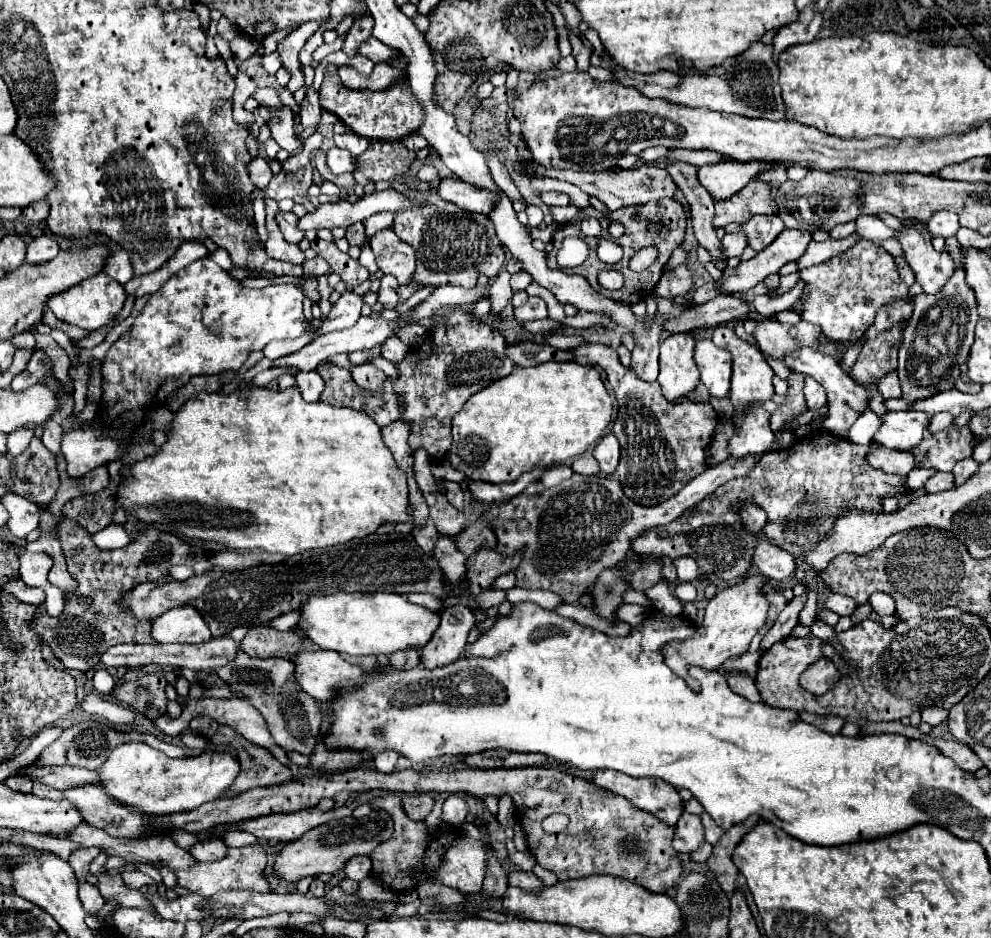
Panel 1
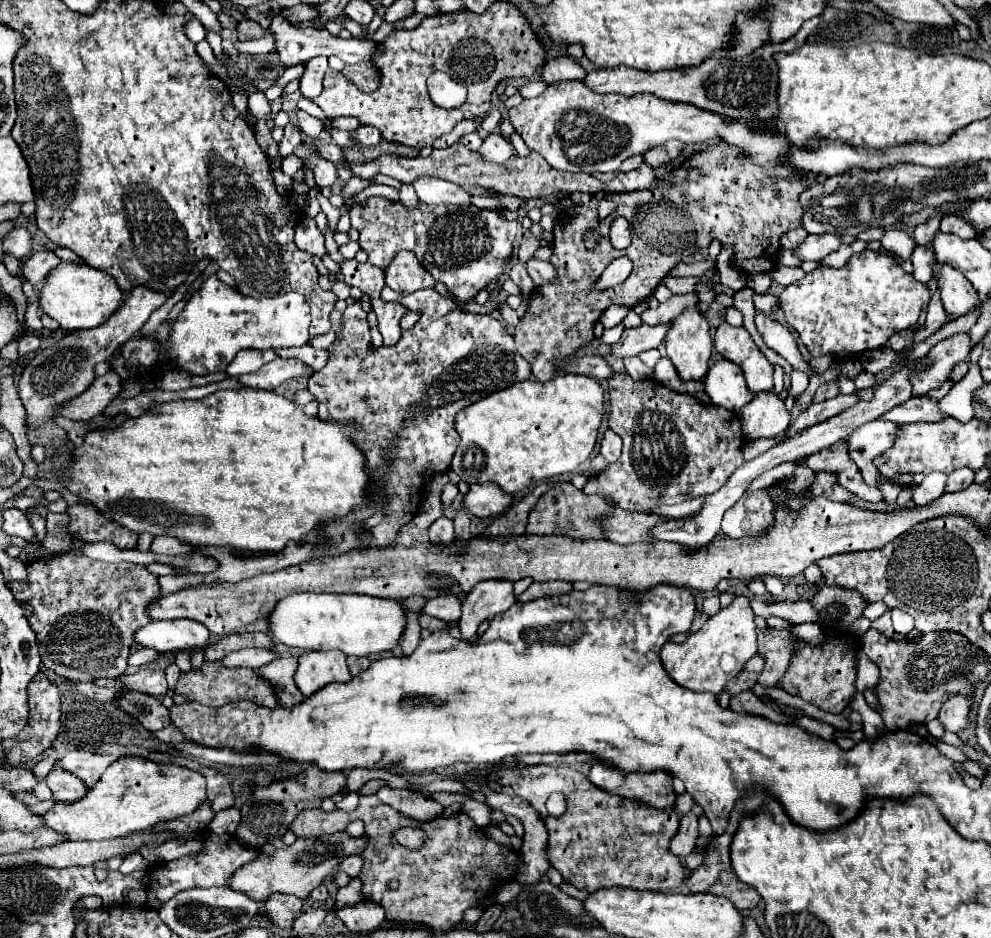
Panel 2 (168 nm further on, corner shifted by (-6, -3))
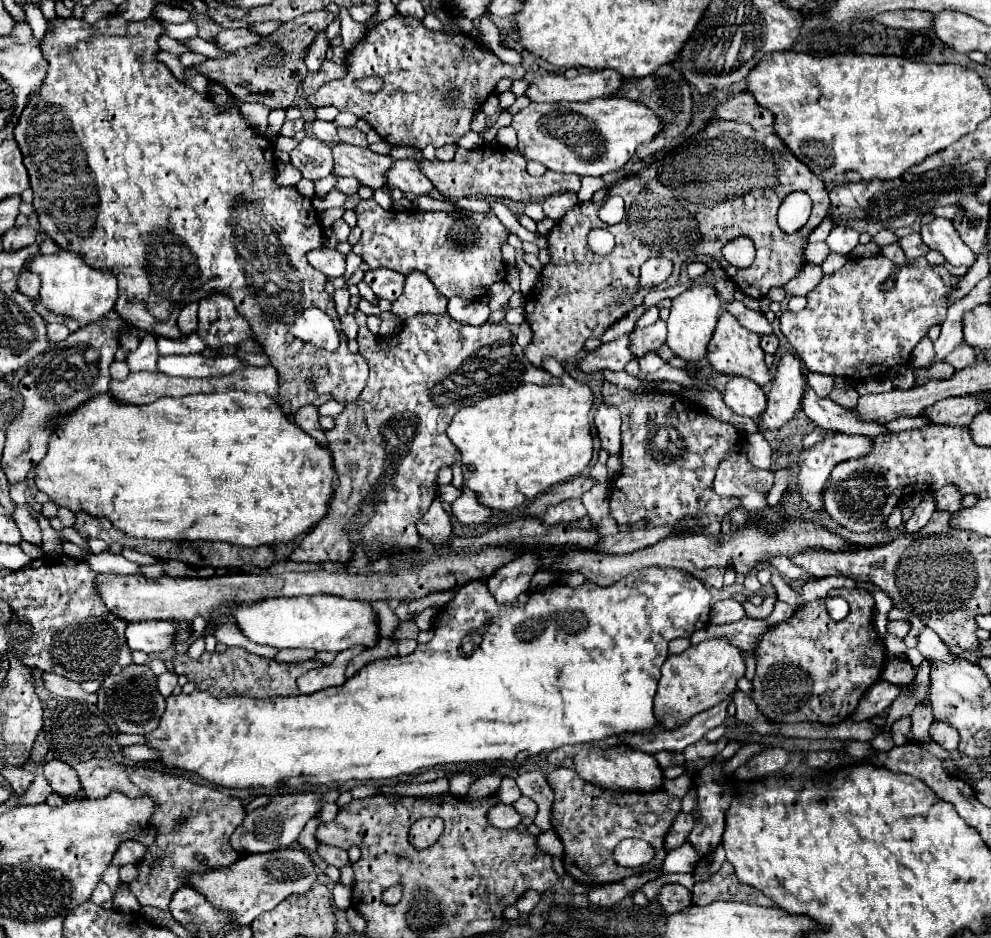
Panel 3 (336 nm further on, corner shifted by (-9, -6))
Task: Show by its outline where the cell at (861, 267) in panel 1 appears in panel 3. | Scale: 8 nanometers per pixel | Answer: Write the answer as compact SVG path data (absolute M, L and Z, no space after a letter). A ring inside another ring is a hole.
M878 254L878 256L872 256L872 258L852 258L848 260L838 272L830 274L830 276L824 276L822 282L806 296L808 298L808 304L806 304L806 310L802 310L798 316L780 316L780 330L782 334L788 338L790 346L796 350L796 354L804 360L806 368L810 372L820 372L820 374L830 374L830 376L844 376L844 378L854 378L854 380L866 380L866 378L874 378L874 376L884 376L888 374L890 368L896 368L896 366L906 366L910 364L910 356L912 356L912 348L928 336L928 330L936 324L942 324L944 322L944 316L946 316L946 308L948 308L948 292L952 292L952 288L956 288L958 284L958 276L952 276L944 266L932 266L928 264L928 260L922 256L918 260L908 260L904 266L896 266L892 260L888 260L886 256Z

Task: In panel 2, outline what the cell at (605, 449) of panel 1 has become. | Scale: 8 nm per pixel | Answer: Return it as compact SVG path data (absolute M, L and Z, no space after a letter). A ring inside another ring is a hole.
M611 429L605 431L603 441L601 441L601 455L605 457L607 463L613 463L619 459L621 455L621 437L617 437L617 433L613 433Z

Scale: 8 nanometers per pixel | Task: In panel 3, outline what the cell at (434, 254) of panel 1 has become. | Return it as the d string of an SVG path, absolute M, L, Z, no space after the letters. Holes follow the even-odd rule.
M360 200L356 206L356 216L358 216L358 226L362 230L360 242L352 248L372 270L374 268L392 268L396 272L408 274L412 270L424 272L430 282L436 286L436 290L444 298L482 298L490 292L490 286L494 282L504 280L506 276L506 266L502 262L502 244L508 238L508 230L504 224L498 220L494 212L468 212L468 210L458 210L458 212L418 212L418 210L384 210L380 208L374 200Z

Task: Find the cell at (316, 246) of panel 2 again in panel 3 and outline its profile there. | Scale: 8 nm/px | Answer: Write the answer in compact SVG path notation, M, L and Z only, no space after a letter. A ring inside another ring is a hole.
M320 248L320 250L308 252L308 262L316 270L320 270L326 278L344 276L344 270L346 270L344 254L340 254L338 250L332 250L332 248Z

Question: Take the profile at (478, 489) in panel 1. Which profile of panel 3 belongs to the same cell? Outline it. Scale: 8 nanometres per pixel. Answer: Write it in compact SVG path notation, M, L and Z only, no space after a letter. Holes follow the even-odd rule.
M460 486L460 496L458 500L452 502L452 514L456 516L456 520L460 524L480 524L486 522L492 514L490 508L484 508L482 504L478 504L478 496L474 496L474 492L470 488Z

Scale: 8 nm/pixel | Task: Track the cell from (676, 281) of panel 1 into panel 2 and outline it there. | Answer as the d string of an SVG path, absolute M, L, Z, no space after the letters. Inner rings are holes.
M687 293L687 295L671 295L665 303L661 303L655 311L649 311L649 313L643 313L641 319L649 325L659 325L659 323L665 323L665 321L671 321L675 319L677 315L681 315L683 309L687 307L693 307L699 303L699 295L697 293Z

